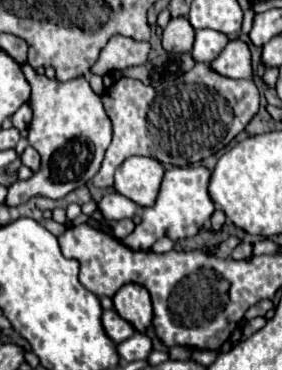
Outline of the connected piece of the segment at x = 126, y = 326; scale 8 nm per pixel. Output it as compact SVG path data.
M103 311L103 327L105 327L105 333L115 341L115 343L121 343L125 339L129 339L135 329L129 321L121 319L117 311Z

